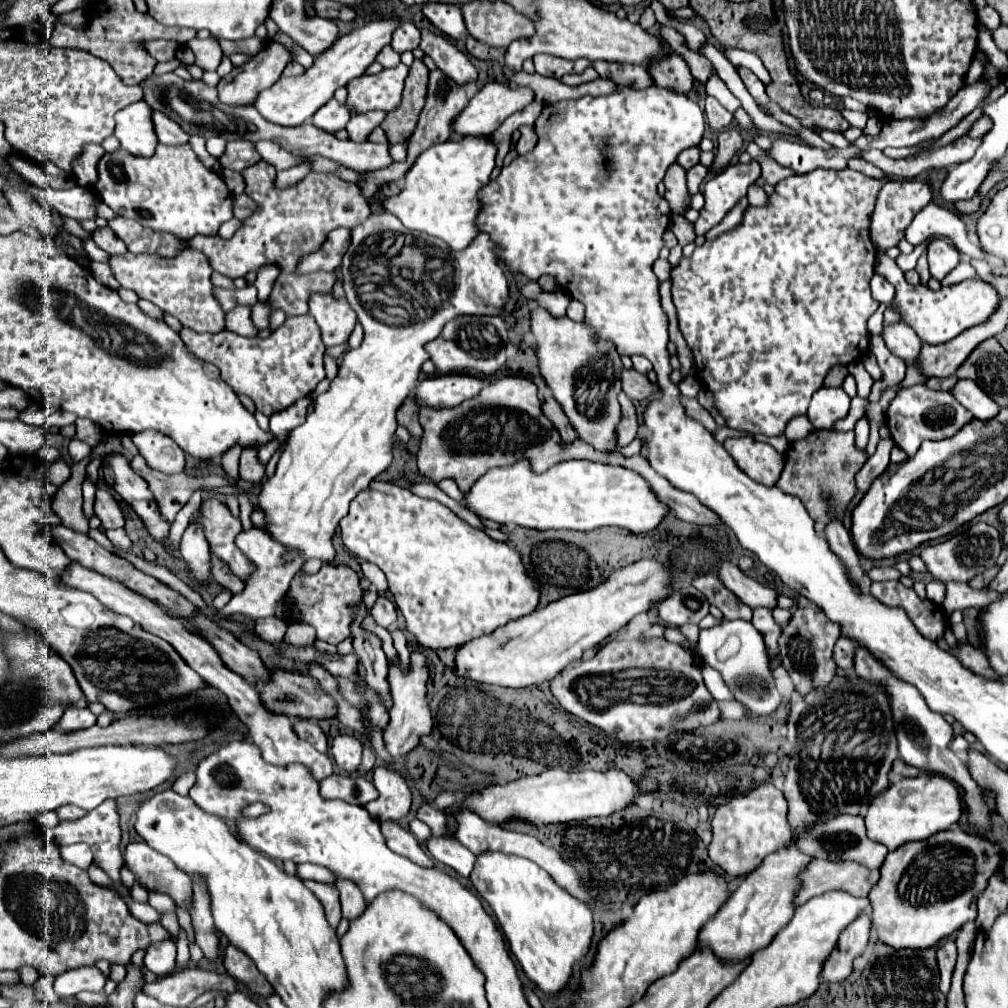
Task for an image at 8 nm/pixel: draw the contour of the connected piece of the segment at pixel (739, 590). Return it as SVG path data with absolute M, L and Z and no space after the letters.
M723 562L719 568L719 578L721 582L749 608L757 608L757 606L765 606L765 608L775 608L775 598L777 592L761 582L757 582L755 578L747 576L745 572L741 572L737 566L733 566L731 562Z

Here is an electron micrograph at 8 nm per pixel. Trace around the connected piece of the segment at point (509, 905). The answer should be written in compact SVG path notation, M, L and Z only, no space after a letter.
M485 852L477 858L471 882L491 904L511 952L523 972L545 994L557 996L569 984L573 966L581 962L593 940L593 914L585 904L569 896L553 878L531 860L501 852Z

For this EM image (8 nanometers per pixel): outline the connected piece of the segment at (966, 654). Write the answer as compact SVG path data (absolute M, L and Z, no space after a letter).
M959 644L959 650L953 652L959 662L963 666L967 666L969 670L973 670L975 674L981 674L981 676L987 676L987 678L995 678L997 674L993 672L993 668L989 666L989 660L981 654L981 650L975 650L971 644Z

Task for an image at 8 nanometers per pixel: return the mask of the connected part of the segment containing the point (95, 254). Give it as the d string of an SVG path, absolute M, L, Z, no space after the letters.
M84 239L83 246L90 261L108 263L109 254L101 250L92 239Z

